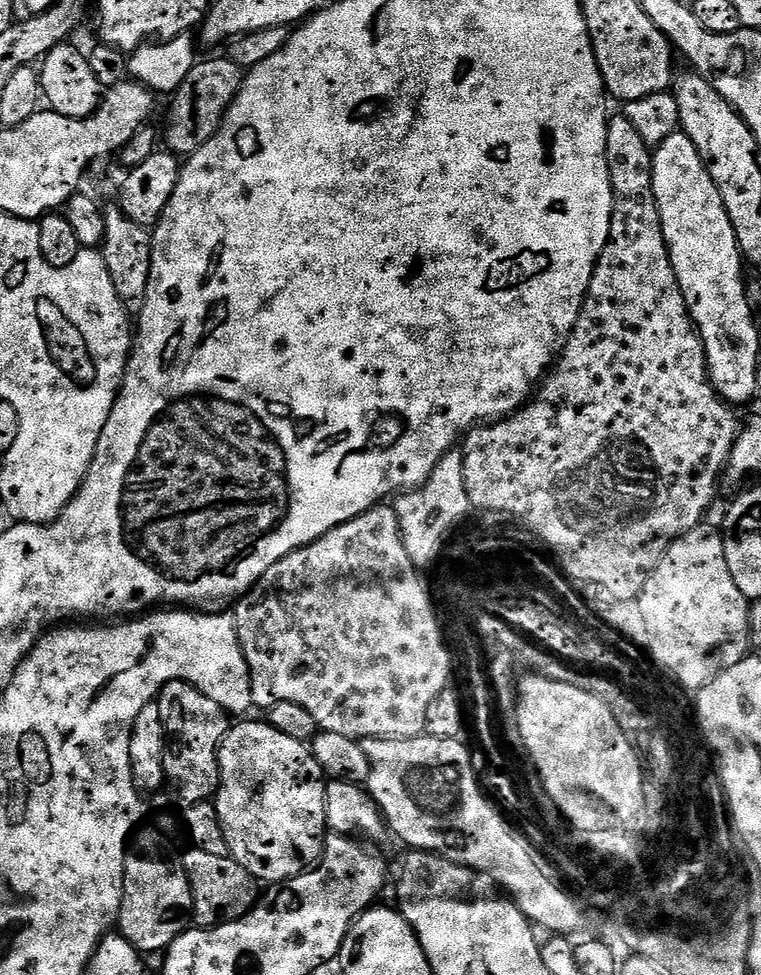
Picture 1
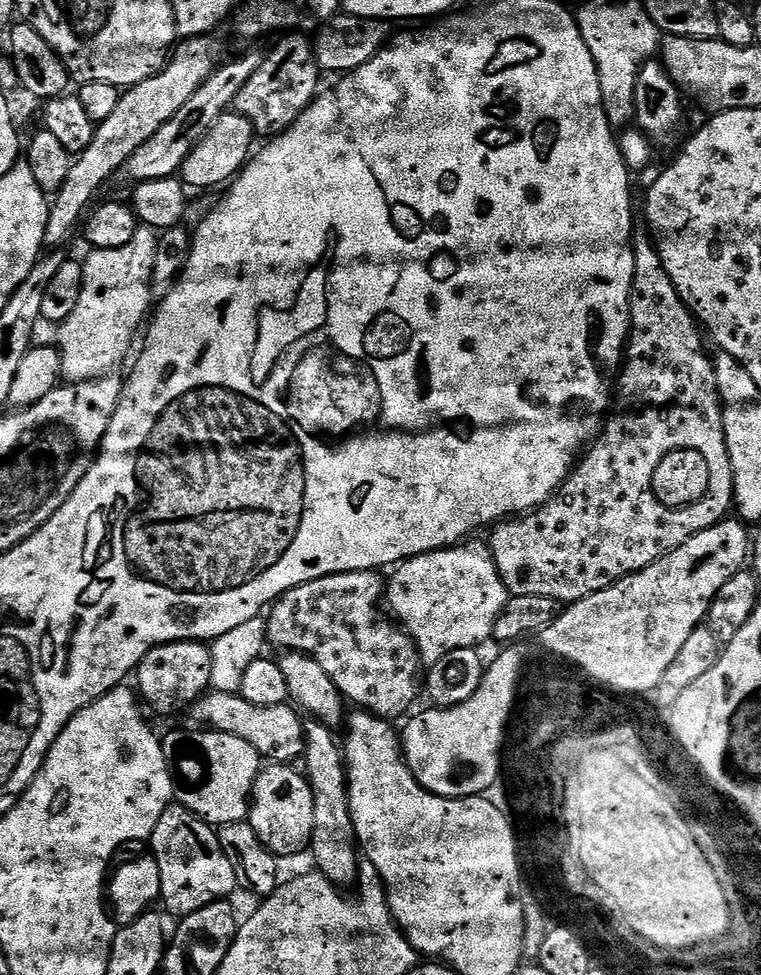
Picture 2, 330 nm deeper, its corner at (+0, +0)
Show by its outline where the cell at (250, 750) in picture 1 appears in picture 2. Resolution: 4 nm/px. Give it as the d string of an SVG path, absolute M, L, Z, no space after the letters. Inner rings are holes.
M269 763L261 767L252 787L250 823L254 834L277 858L296 856L312 842L314 830L314 794L303 771L286 764Z

